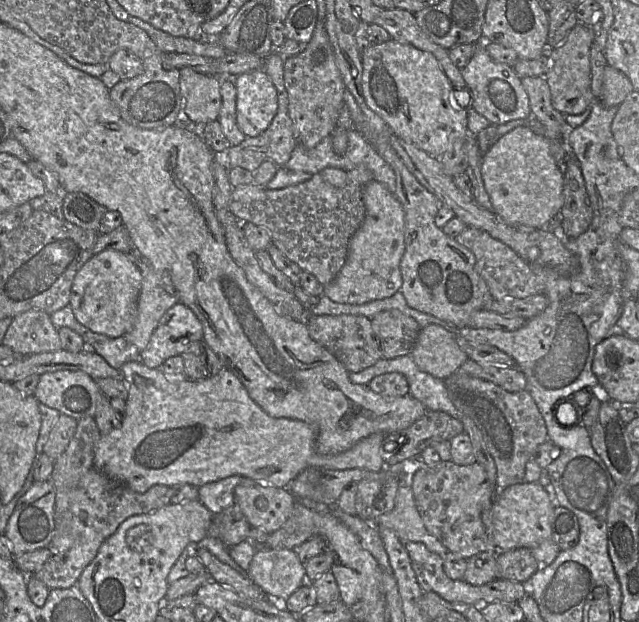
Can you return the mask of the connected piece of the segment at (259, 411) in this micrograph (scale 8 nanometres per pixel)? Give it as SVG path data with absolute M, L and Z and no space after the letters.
M142 361L127 362L120 372L122 379L128 383L122 425L101 436L95 446L94 467L135 492L144 493L158 484L170 487L190 484L201 487L234 475L251 478L267 486L288 488L307 468L379 472L386 467L380 453L386 434L373 433L339 454L319 454L315 450L315 426L300 420L271 417L250 398L237 376L225 368L215 376L201 380L170 378L160 368L149 368Z

